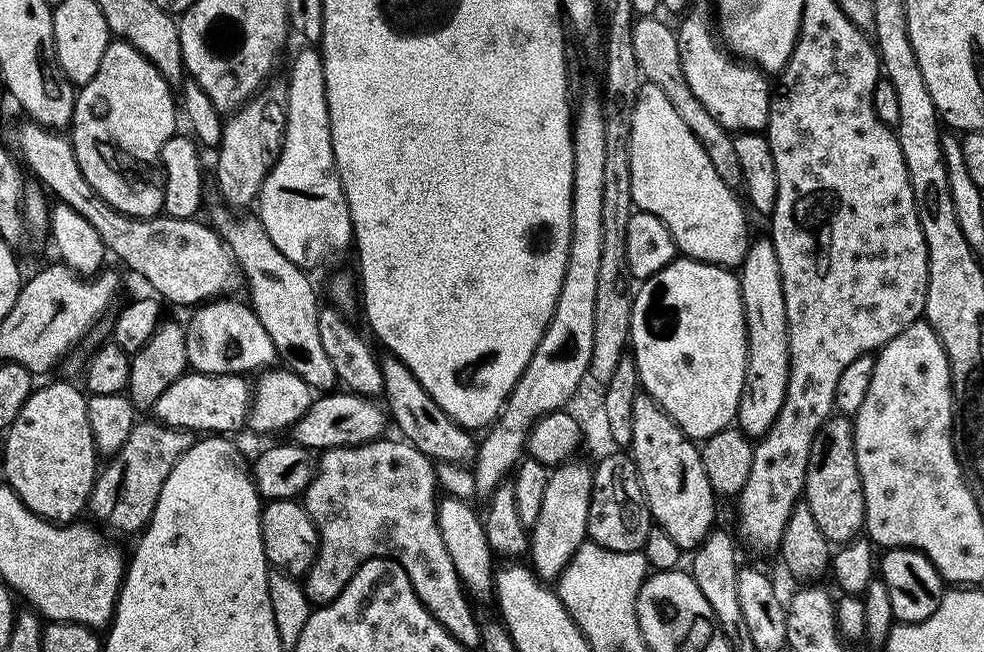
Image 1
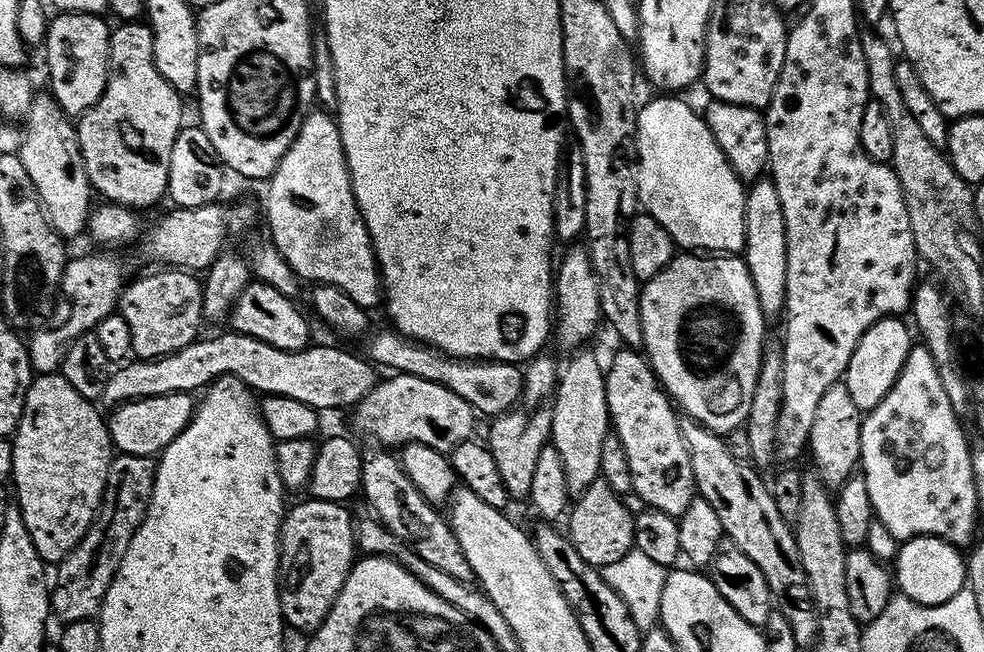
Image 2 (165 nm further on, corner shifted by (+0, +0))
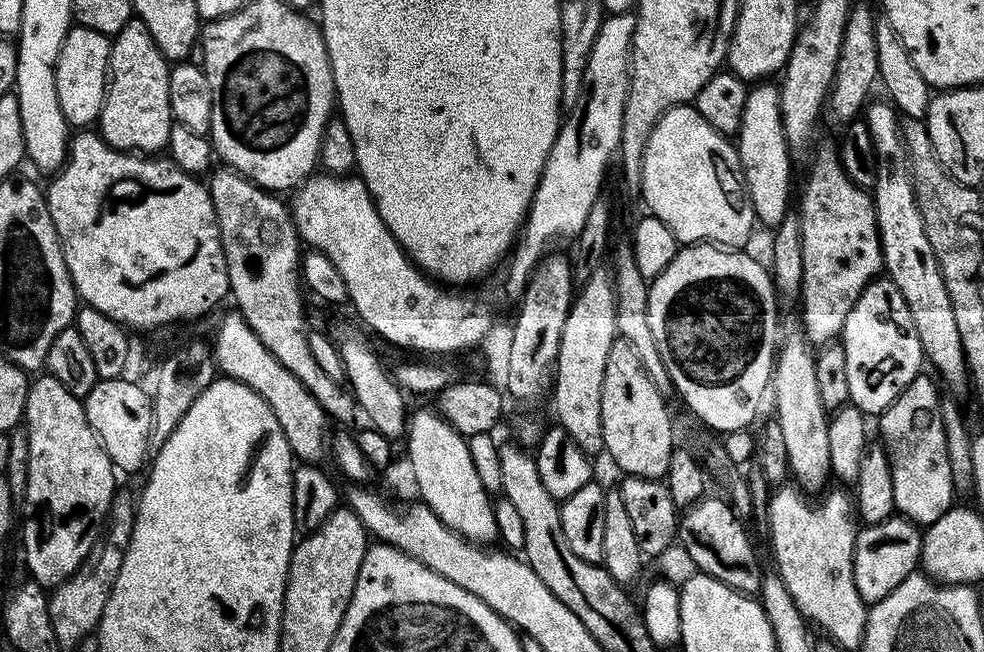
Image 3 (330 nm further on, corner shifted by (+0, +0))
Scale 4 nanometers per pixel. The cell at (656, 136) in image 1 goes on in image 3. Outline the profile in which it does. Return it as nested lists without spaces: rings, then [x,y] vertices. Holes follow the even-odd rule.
[[[692,106],[671,108],[668,112],[665,112],[664,117],[656,124],[656,128],[650,134],[650,142],[646,146],[640,191],[642,193],[642,200],[648,203],[647,211],[662,222],[666,222],[666,226],[670,226],[670,230],[674,234],[674,238],[677,242],[684,246],[707,242],[709,244],[723,246],[729,250],[740,250],[745,247],[744,243],[751,238],[752,227],[757,227],[758,224],[756,215],[752,209],[752,203],[748,197],[748,191],[744,185],[744,171],[740,165],[740,156],[736,153],[735,143],[718,130],[714,130],[714,126],[710,126],[710,122],[706,122],[706,118],[702,118],[702,114],[698,114],[695,107]]]

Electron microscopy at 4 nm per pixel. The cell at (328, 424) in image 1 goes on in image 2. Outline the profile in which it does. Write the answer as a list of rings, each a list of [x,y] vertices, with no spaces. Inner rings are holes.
[[[388,374],[377,379],[375,386],[351,409],[352,424],[364,436],[380,446],[425,444],[445,454],[451,453],[464,440],[473,439],[478,413],[458,398],[454,390],[446,390],[438,382],[426,382],[414,374]]]

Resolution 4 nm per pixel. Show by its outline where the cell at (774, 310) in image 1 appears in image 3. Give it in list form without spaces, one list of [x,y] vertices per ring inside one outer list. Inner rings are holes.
[[[760,82],[749,87],[746,110],[742,110],[740,131],[734,143],[744,171],[744,185],[757,221],[761,225],[769,224],[769,229],[774,230],[790,210],[788,199],[792,196],[792,159],[794,159],[786,142],[780,113],[780,90],[775,83]]]

